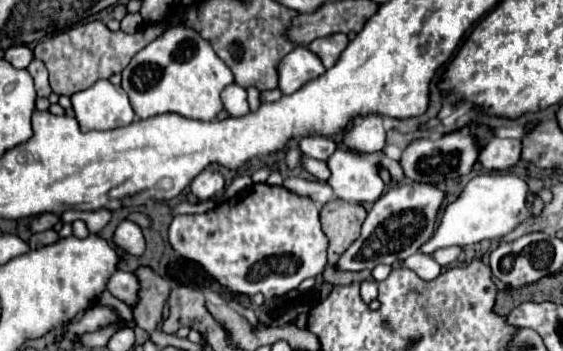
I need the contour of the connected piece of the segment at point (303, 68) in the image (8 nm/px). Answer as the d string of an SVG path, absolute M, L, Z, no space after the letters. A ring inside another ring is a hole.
M296 45L278 65L278 89L284 95L292 95L308 81L324 73L322 61L304 45Z

